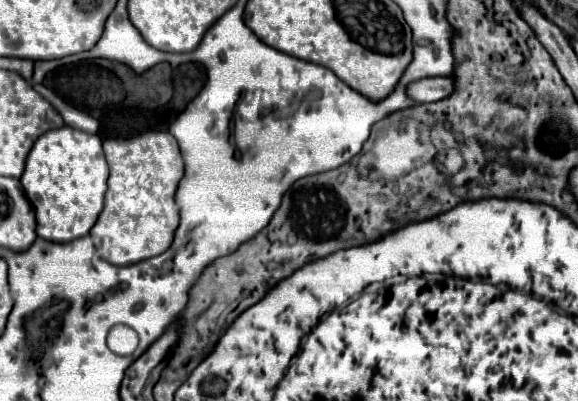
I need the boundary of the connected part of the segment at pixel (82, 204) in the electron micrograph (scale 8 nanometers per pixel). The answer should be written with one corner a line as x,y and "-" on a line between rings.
60,127
44,133
26,159
20,183
36,211
38,237
54,243
68,243
88,235
102,207
108,181
108,163
102,157
102,139
80,129

